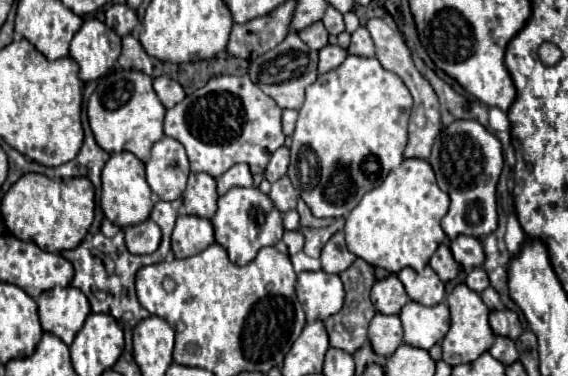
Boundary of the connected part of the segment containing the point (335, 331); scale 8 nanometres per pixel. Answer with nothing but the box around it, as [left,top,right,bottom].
[325,258,375,354]

